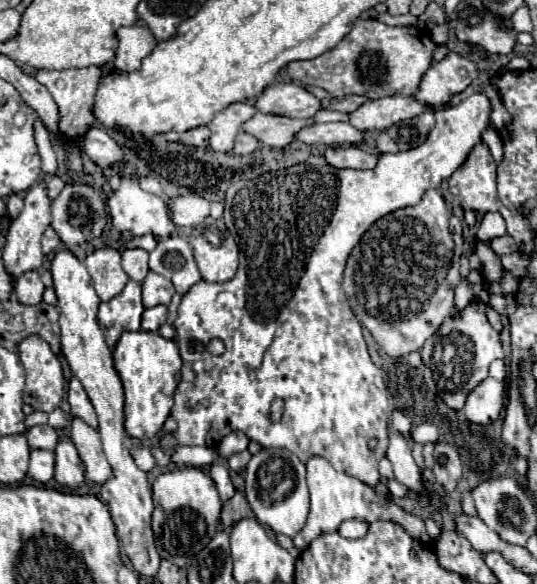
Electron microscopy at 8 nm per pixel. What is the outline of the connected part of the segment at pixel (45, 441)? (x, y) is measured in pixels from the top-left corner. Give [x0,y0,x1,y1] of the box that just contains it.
[26,426,58,450]

